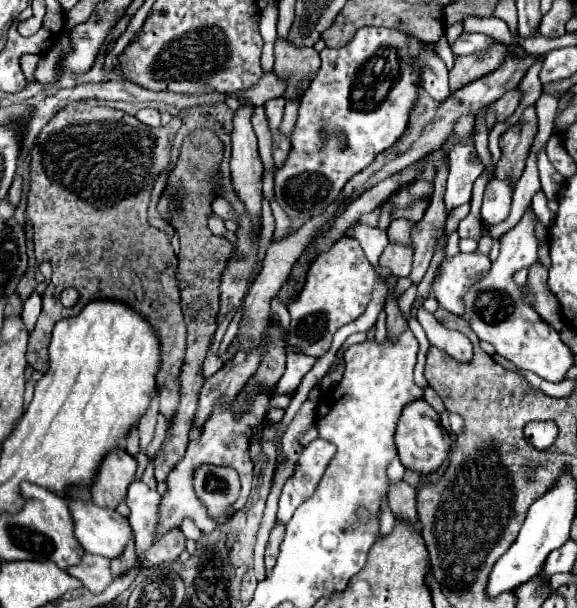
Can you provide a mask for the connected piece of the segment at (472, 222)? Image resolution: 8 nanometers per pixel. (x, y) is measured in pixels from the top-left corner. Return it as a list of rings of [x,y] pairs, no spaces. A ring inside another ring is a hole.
[[[482,174],[476,184],[474,184],[474,194],[472,194],[472,202],[470,202],[470,214],[466,218],[460,220],[458,224],[458,236],[460,238],[474,238],[480,240],[482,236],[482,222],[480,222],[480,204],[482,204],[482,194],[486,188],[488,176]]]

